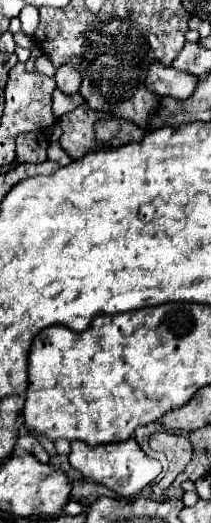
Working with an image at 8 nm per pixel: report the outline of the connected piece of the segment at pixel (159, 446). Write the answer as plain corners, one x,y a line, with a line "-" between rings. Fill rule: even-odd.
154,433
150,437
150,447
154,451
164,451
164,455
168,459
166,475
152,485
154,495
160,497
172,485
172,481
184,471
184,467
190,463
190,459
192,459
192,445
190,445
188,437
182,437
182,435

